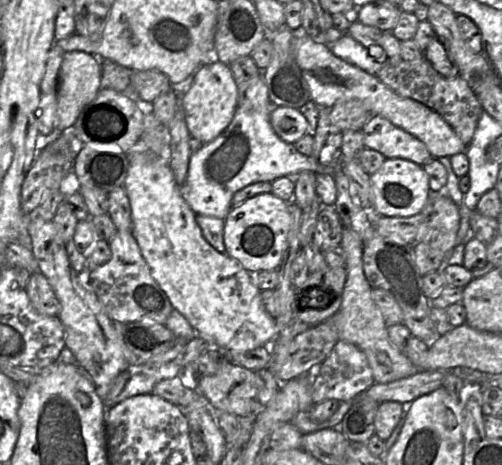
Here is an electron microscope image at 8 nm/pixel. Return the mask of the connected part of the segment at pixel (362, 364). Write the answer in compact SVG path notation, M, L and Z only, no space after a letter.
M338 341L330 354L320 364L320 366L317 367L313 372L308 373L314 374L314 384L312 386L311 394L312 402L314 405L327 399L334 399L339 402L354 400L355 398L357 398L357 396L359 396L361 393L375 384L375 379L373 377L373 373L369 366L369 362L365 353L356 345L348 341Z

